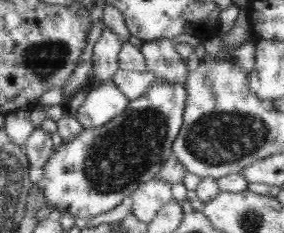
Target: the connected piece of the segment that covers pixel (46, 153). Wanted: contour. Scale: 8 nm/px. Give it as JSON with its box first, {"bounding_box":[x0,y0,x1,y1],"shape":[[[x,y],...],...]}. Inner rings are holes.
{"bounding_box":[23,129,55,183],"shape":[[[35,129],[28,137],[23,151],[29,162],[30,180],[37,183],[44,173],[44,165],[55,151],[51,135],[42,129]]]}

